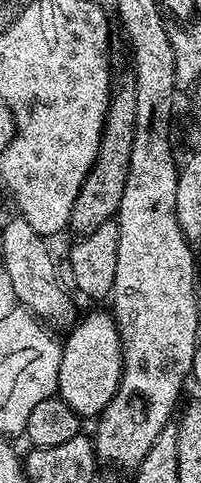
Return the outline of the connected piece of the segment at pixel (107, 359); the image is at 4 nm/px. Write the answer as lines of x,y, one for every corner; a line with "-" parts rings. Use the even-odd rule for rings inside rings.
110,312
87,313
76,320
73,332
76,337
72,339
71,345
63,345
57,375
57,396
80,419
95,419
113,399
123,374
123,343
119,339
119,326
-
103,337
107,337
107,341

